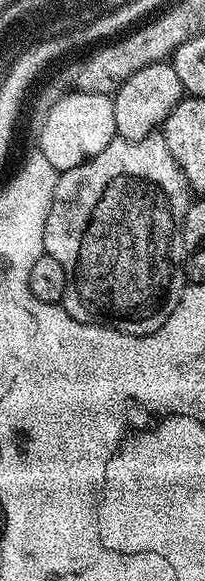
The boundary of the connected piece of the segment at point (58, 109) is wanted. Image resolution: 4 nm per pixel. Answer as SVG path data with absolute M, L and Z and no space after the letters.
M71 93L65 95L54 107L46 110L45 123L39 127L41 147L39 154L47 157L58 173L70 171L75 165L85 163L95 153L103 153L117 135L115 109L108 95L99 93Z

